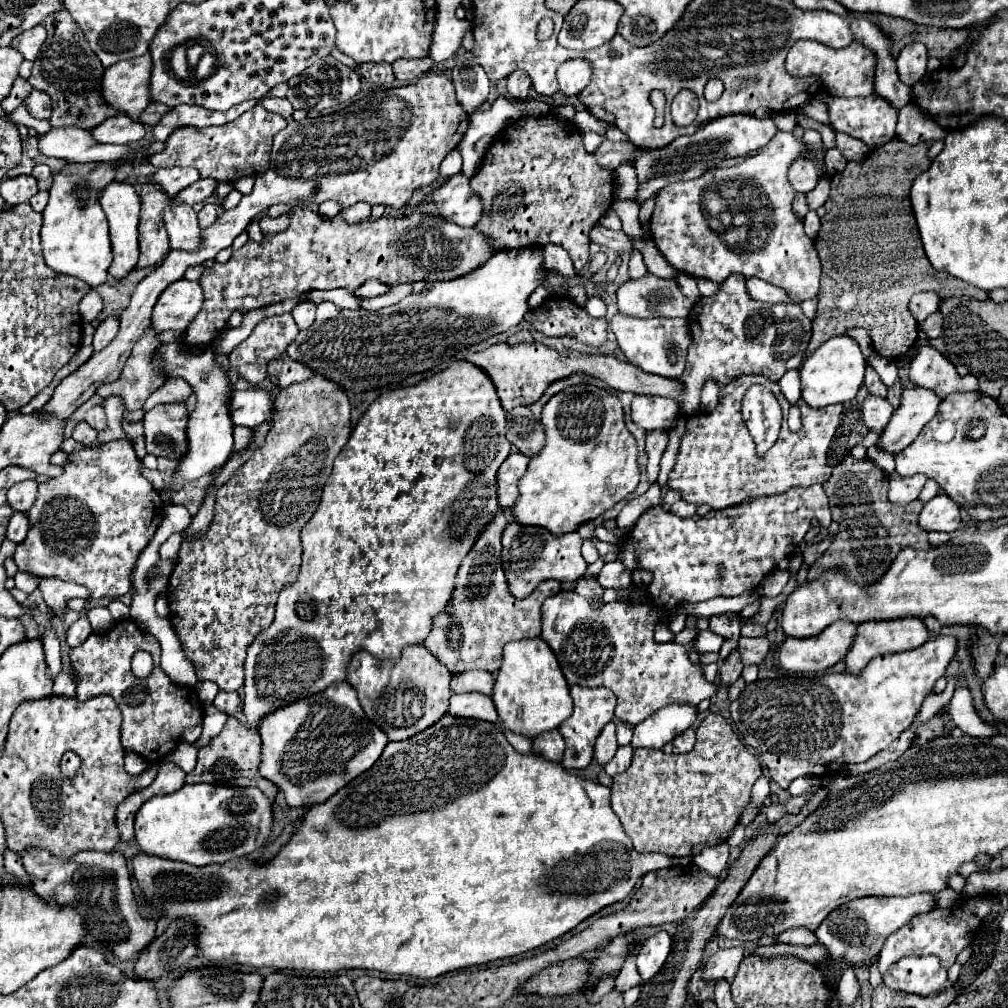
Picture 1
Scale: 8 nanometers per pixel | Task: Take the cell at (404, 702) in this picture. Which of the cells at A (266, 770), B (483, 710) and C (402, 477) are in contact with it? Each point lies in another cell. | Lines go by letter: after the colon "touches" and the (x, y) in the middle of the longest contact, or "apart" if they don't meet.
A: touches (365, 713)
B: touches (448, 704)
C: touches (378, 657)

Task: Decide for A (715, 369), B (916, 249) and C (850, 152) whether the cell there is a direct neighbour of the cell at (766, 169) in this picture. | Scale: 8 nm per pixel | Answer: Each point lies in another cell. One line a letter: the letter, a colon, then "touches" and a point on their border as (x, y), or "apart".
A: touches (732, 274)
B: touches (820, 266)
C: apart

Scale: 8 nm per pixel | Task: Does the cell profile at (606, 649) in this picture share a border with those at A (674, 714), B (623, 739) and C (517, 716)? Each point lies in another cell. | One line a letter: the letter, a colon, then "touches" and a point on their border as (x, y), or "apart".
A: touches (664, 707)
B: touches (626, 723)
C: touches (556, 659)

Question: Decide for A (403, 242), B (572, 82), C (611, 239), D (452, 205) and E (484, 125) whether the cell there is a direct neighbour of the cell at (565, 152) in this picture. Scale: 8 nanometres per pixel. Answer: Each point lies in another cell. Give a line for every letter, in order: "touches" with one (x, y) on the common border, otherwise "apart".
A: touches (486, 238)
B: apart
C: touches (590, 231)
D: touches (480, 201)
E: touches (519, 120)

